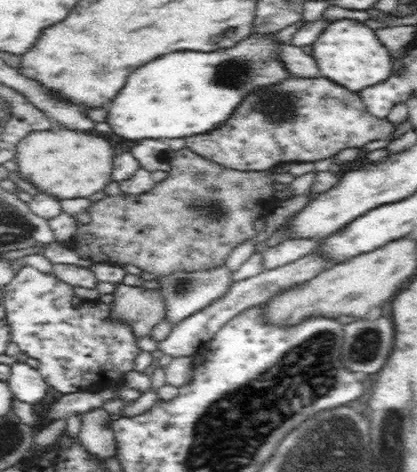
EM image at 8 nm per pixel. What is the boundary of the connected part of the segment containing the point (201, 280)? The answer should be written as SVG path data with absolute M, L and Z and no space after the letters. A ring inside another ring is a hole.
M226 263L222 264L222 266L208 268L208 270L176 271L170 275L158 275L155 280L156 293L162 297L163 320L173 325L200 312L218 298L222 298L235 283L234 271L230 270Z

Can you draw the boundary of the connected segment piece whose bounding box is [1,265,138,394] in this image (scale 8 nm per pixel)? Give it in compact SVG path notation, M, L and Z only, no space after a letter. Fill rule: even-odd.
M24 265L3 288L1 296L9 341L17 344L21 352L30 358L36 358L40 362L37 371L42 378L62 394L82 390L76 384L76 380L80 382L82 372L116 372L116 376L122 376L132 370L133 360L138 354L134 331L130 325L120 323L110 315L110 304L97 301L92 306L72 308L72 302L68 300L69 287L51 273L42 273L30 265Z

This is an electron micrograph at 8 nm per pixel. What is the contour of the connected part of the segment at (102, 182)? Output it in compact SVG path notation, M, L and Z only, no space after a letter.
M66 127L32 131L17 148L15 172L38 193L58 200L93 198L112 182L111 172L115 162L112 146L102 138L80 134L80 130Z

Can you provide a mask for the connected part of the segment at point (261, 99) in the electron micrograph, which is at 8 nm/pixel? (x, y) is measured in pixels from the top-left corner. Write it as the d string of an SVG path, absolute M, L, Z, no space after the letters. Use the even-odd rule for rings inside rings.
M290 75L290 78L286 78L286 80L278 82L278 84L258 87L258 90L250 90L250 92L247 92L245 95L248 96L248 100L244 100L244 104L238 103L238 106L234 108L234 112L230 114L230 118L228 118L228 120L224 120L224 122L218 126L218 130L216 130L216 132L206 132L206 134L186 137L184 139L184 145L186 145L185 148L190 149L190 151L194 152L196 155L203 156L212 162L234 170L254 170L254 172L258 172L262 170L272 170L274 166L280 163L316 162L316 160L324 160L324 158L333 157L338 152L346 148L357 147L360 149L369 142L372 142L372 140L392 140L390 131L393 129L394 124L387 121L387 119L380 120L379 118L372 116L372 114L367 111L367 108L364 106L363 101L360 100L356 91L348 90L348 88L335 84L334 82L327 80L325 77L300 78Z

